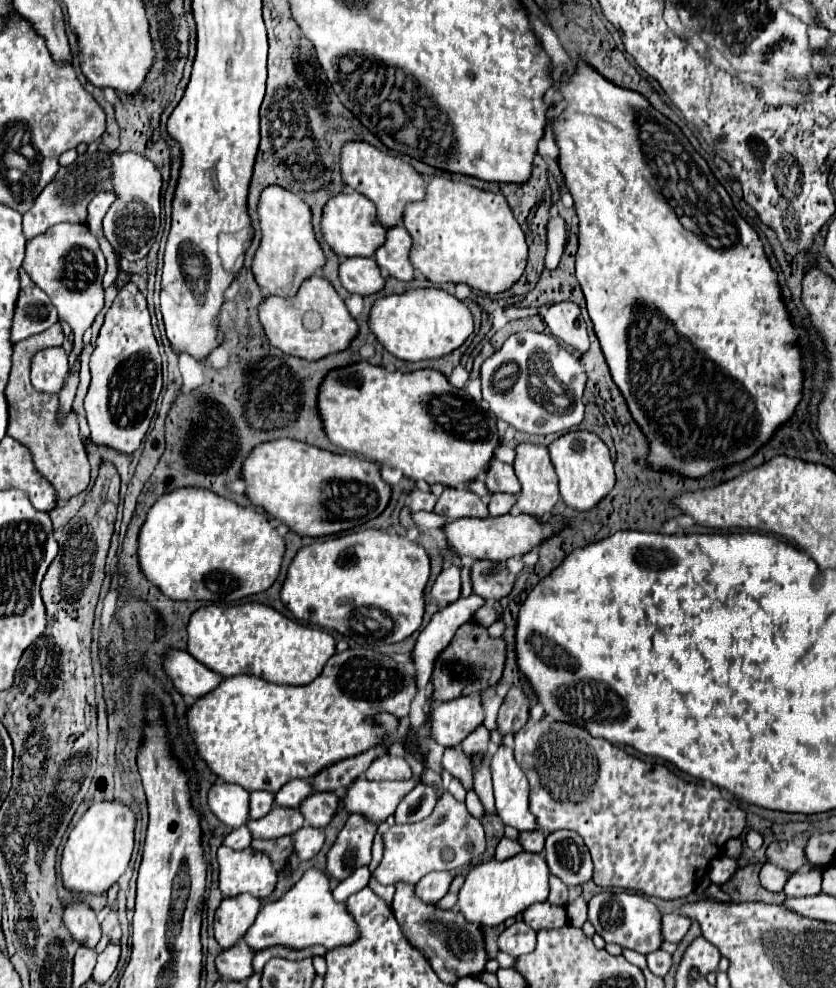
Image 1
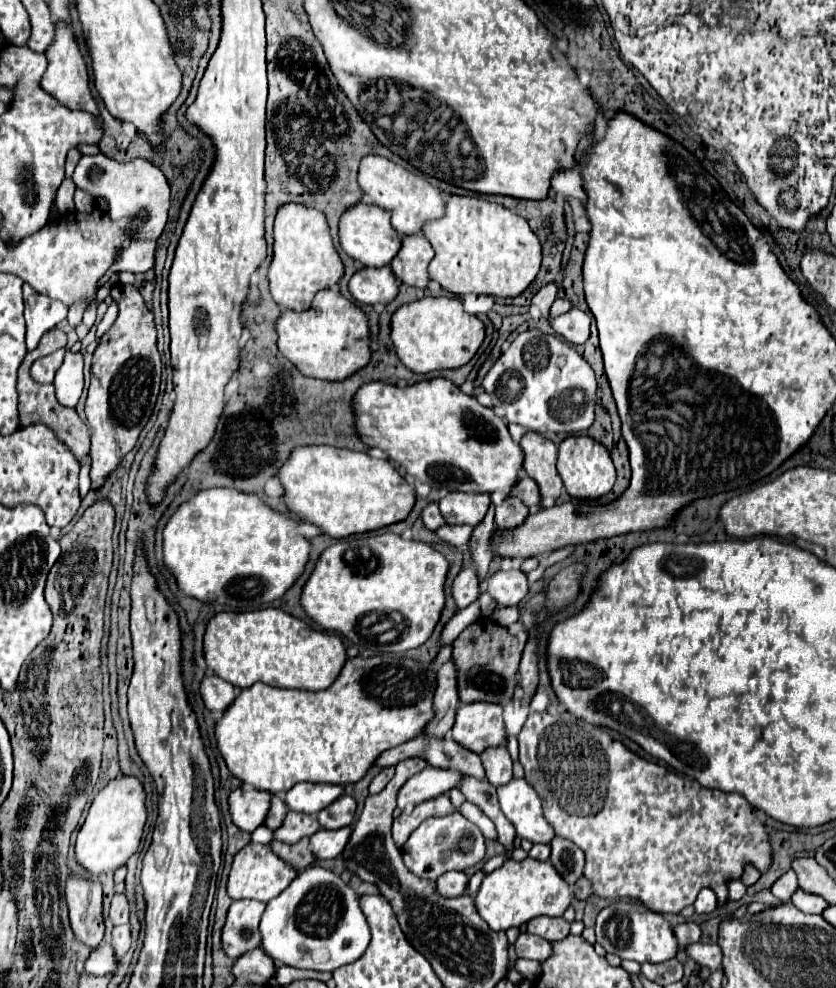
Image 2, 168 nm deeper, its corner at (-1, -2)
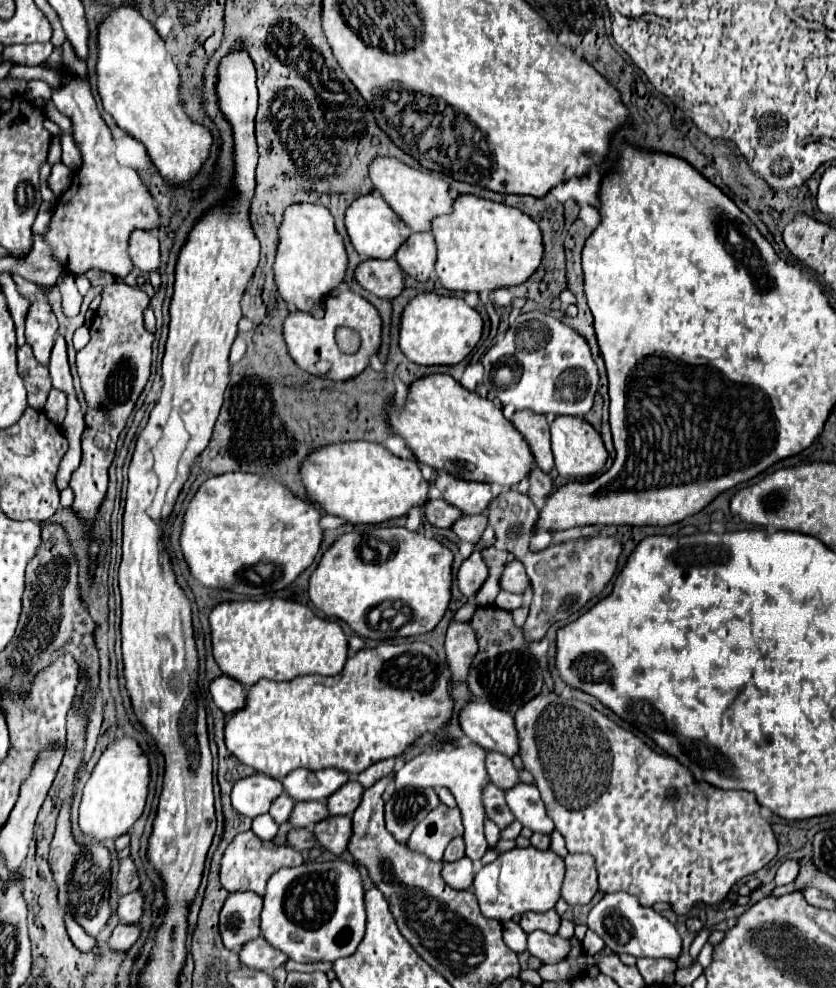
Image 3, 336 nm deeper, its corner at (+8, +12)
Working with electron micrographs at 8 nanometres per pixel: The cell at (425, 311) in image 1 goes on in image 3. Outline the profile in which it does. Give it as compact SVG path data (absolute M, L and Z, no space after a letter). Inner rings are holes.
M435 292L419 294L411 300L401 316L399 346L403 354L421 366L455 366L479 342L483 334L483 318L475 308L469 308L463 298L439 296Z

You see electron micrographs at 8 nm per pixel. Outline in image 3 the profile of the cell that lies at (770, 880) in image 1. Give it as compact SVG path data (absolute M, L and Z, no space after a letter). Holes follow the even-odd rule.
M785 860L779 870L777 870L777 876L775 876L775 884L777 886L785 886L785 884L791 884L799 874L799 862L795 860Z

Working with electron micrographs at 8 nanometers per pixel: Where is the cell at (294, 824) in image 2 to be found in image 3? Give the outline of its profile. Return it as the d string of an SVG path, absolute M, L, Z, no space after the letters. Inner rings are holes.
M297 802L289 824L293 828L311 828L325 818L329 818L329 810L325 802Z

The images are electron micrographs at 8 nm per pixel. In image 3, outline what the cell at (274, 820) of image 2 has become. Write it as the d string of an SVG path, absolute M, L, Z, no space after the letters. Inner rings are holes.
M283 792L283 796L279 796L279 800L275 800L275 804L271 806L269 814L277 824L283 824L283 822L289 822L293 806L295 806L295 800L287 792Z

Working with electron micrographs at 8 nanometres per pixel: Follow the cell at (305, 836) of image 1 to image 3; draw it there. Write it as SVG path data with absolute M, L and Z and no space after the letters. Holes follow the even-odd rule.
M329 816L327 820L319 822L313 832L315 832L319 846L323 846L331 854L339 856L347 850L349 838L353 834L351 816Z

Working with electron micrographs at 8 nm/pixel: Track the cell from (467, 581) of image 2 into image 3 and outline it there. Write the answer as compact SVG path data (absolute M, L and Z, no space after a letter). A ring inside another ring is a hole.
M475 550L459 568L459 574L457 574L457 582L459 582L459 590L471 600L479 588L483 586L483 582L487 580L489 576L489 568L487 564L483 562L481 558L481 552Z

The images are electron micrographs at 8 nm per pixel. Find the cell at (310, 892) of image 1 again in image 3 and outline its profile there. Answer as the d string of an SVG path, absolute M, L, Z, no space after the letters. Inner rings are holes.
M333 860L333 862L305 862L303 866L283 868L283 870L275 872L275 874L271 876L271 880L267 882L267 892L265 892L265 896L263 896L265 906L263 906L263 912L261 912L261 932L263 932L265 940L267 940L271 946L275 946L277 950L285 952L285 954L287 954L291 960L295 960L295 962L335 962L335 960L339 960L339 958L347 958L347 956L351 956L351 954L357 950L359 942L361 942L363 936L365 936L365 902L363 902L363 894L365 894L365 890L363 890L363 880L361 880L361 874L359 874L357 866L353 866L353 864L345 862L345 860Z

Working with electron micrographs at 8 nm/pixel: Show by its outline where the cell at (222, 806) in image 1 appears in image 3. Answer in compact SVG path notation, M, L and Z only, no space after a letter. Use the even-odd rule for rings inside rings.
M255 774L255 776L241 778L239 782L235 782L233 792L231 792L231 802L239 814L257 818L269 812L273 800L279 798L281 792L283 792L281 780Z

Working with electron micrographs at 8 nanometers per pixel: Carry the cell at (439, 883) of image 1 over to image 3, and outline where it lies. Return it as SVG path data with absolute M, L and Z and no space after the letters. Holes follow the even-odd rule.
M467 858L445 864L443 868L443 880L455 890L469 890L473 884L473 878L475 878L473 862Z

